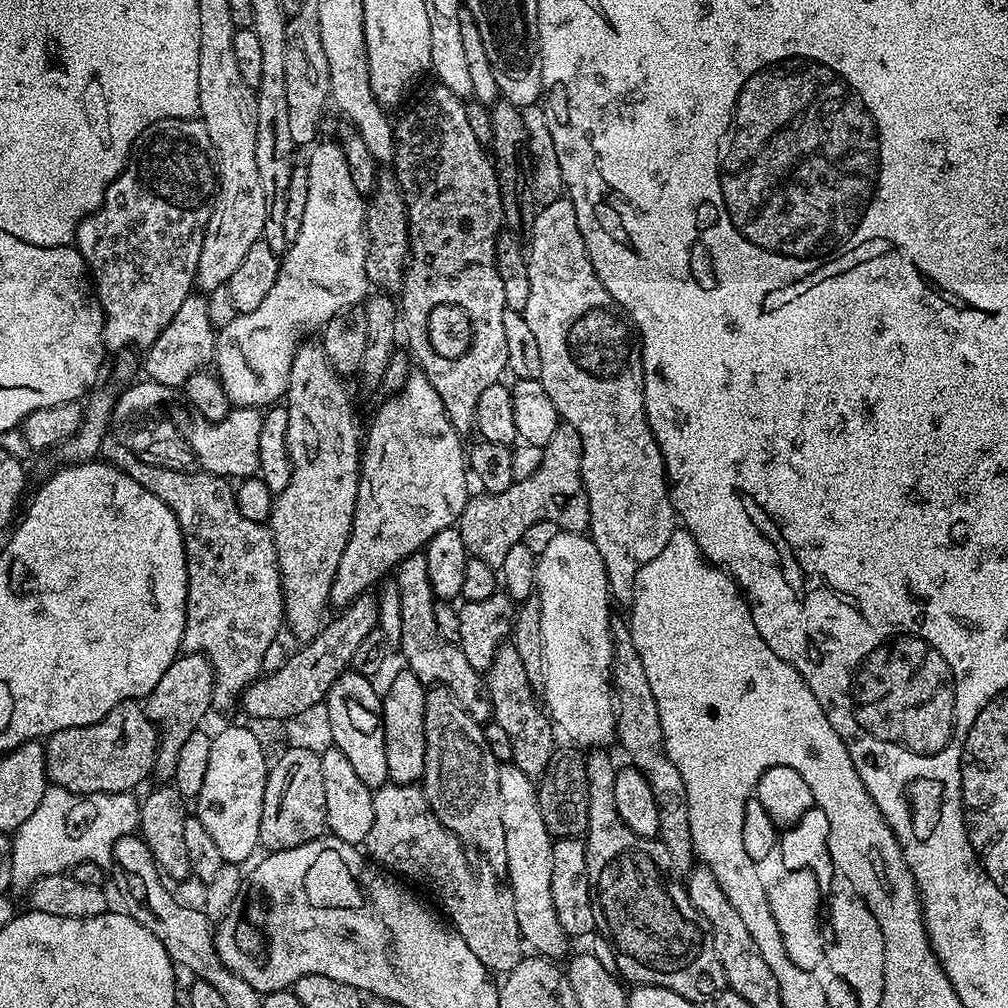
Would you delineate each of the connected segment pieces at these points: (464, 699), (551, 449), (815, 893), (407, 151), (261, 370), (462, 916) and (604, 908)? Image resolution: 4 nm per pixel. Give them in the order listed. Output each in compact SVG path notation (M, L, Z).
M423 551L411 552L394 569L394 583L398 586L398 598L402 600L402 638L398 651L404 655L407 671L412 672L426 686L443 686L452 694L453 700L465 709L477 725L484 726L492 720L492 703L482 687L482 676L466 662L459 643L451 644L438 634L434 622L437 599L432 594L430 580L426 574L426 560Z
M561 422L550 442L543 445L540 466L530 478L515 481L502 494L469 495L458 527L469 557L499 569L510 546L521 543L526 529L539 520L554 522L565 532L583 533L590 522L590 506L582 482L582 440L574 426Z
M809 869L789 871L773 887L771 885L766 894L766 906L778 923L787 957L805 972L811 972L819 963L821 965L826 956L826 938L824 942L820 926L822 896L814 874Z
M439 82L433 83L433 88L428 88L420 96L417 104L409 103L403 109L400 121L396 120L395 144L393 146L393 158L391 163L396 166L394 179L400 186L400 193L404 195L404 206L408 211L408 262L404 270L404 281L398 289L398 316L402 321L402 336L408 339L408 348L416 355L419 371L424 373L428 381L438 390L442 398L442 406L460 434L472 432L476 422L476 407L478 398L482 398L482 390L486 386L497 383L500 375L505 375L508 359L506 358L506 333L502 331L502 314L506 311L504 303L506 294L502 294L502 278L498 278L498 266L496 265L496 237L502 231L504 219L504 207L500 201L500 178L490 156L487 156L485 145L478 142L474 136L473 127L466 118L465 103L461 97L455 96L446 85Z
M319 144L311 149L312 157L306 161L310 194L306 194L306 214L302 214L302 227L298 229L298 238L287 245L288 253L279 261L276 281L270 286L270 294L262 298L261 304L253 312L239 313L229 325L219 329L216 337L218 360L220 356L219 379L226 382L227 399L241 408L263 409L275 405L279 401L276 399L279 396L281 399L288 391L290 366L298 347L296 336L304 331L312 332L316 327L317 331L328 324L330 318L359 305L370 292L366 274L368 238L364 227L365 197L360 197L356 189L347 154L336 144Z
M386 783L381 788L375 789L372 794L374 802L374 824L370 826L370 834L366 841L366 852L377 865L399 874L401 877L409 876L412 880L421 880L429 884L438 895L444 899L444 908L448 911L447 919L451 927L474 950L474 958L482 962L482 966L489 973L507 974L520 963L522 959L522 941L520 927L514 914L512 893L507 887L492 884L487 888L480 883L472 864L468 861L465 845L459 836L454 835L449 828L442 826L438 818L430 810L423 791L416 784Z
M592 750L587 753L584 769L586 770L586 782L588 783L588 829L584 831L582 837L584 842L584 857L586 858L586 874L588 875L588 893L590 894L590 902L594 910L594 922L596 923L595 931L601 932L608 939L608 944L612 947L612 952L616 955L616 964L614 968L621 977L629 976L636 986L647 986L650 988L665 988L666 990L674 990L674 994L682 994L682 998L693 1000L697 1006L703 1005L705 1002L711 1001L719 992L725 991L724 971L722 966L716 960L716 951L714 950L714 942L712 934L707 922L702 918L702 914L690 902L687 889L678 881L671 880L674 876L672 859L666 850L666 846L659 838L645 838L634 834L626 822L622 822L622 818L618 815L618 806L614 803L614 778L616 777L617 765L612 764L612 760L607 756L607 751Z

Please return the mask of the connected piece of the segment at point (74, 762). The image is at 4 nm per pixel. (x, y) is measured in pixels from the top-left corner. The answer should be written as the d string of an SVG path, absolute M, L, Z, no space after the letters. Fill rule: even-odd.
M125 702L114 706L101 720L86 726L67 728L52 733L43 741L44 765L48 779L57 788L65 788L79 796L90 794L128 794L144 780L144 775L155 767L156 760L156 725L148 721L143 707L136 702Z

